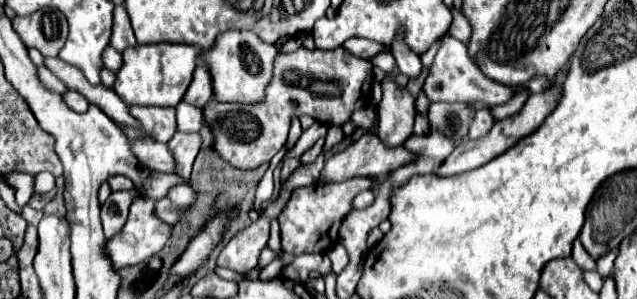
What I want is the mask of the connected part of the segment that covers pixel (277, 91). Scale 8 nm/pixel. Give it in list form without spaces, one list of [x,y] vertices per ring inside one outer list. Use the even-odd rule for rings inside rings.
[[[300,47],[292,53],[280,53],[274,63],[274,81],[270,89],[266,89],[266,101],[262,105],[216,103],[204,107],[206,123],[216,135],[214,147],[230,165],[238,169],[256,169],[268,163],[286,143],[292,115],[310,115],[320,123],[342,127],[356,109],[370,103],[372,67],[368,59],[360,59],[344,47],[334,51],[310,51]]]

